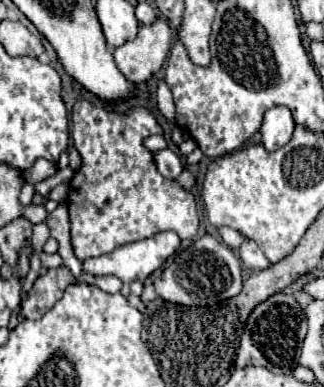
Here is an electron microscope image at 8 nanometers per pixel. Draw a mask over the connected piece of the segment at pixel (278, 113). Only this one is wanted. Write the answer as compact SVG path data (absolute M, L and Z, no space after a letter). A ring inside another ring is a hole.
M273 107L265 113L263 125L261 125L261 141L267 151L275 151L291 141L293 135L293 115L287 107Z

